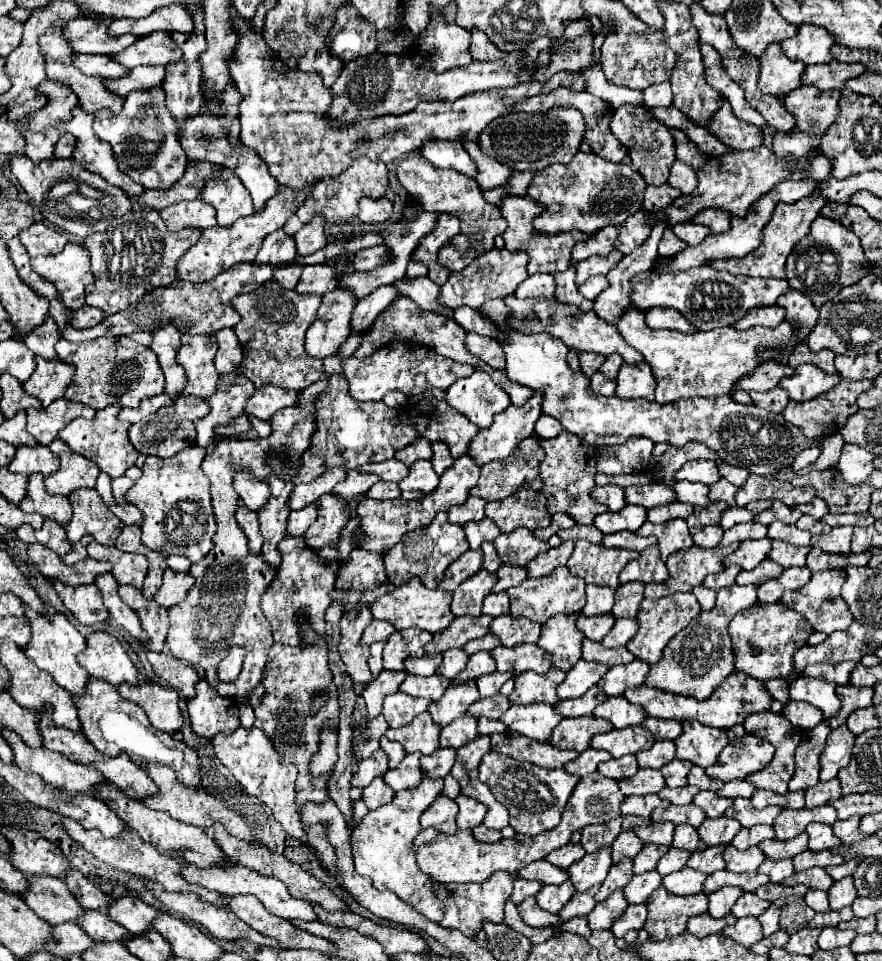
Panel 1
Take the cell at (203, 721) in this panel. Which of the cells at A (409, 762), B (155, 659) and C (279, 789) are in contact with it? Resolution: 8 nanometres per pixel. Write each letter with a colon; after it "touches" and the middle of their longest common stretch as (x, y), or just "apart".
A: apart
B: touches (195, 690)
C: touches (225, 733)

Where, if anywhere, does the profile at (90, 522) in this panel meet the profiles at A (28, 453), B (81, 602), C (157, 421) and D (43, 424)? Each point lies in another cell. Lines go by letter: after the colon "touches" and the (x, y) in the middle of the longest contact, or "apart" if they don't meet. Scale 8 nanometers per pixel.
A: apart
B: apart
C: apart
D: apart

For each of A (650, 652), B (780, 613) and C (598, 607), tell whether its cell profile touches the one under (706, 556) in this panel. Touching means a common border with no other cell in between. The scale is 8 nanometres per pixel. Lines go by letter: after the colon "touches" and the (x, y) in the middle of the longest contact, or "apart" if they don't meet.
A: touches (667, 594)
B: apart
C: apart

